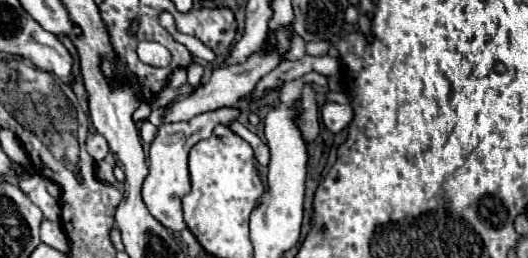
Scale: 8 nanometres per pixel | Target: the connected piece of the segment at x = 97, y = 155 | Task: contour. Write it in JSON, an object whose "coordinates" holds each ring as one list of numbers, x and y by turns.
{"coordinates":[[90,134,88,140,86,140,86,148,88,148,88,154,94,160,104,160,106,154,110,152,108,142,106,142,106,138,102,134]]}

